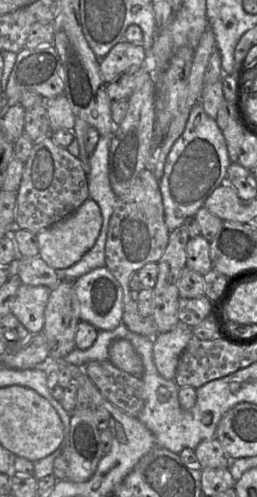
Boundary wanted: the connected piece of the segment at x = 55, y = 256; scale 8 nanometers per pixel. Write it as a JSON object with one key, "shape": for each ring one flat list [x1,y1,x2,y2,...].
{"shape":[[88,198,72,214,36,234,39,256,55,270,69,268,94,246,101,227,101,210,94,200]]}

